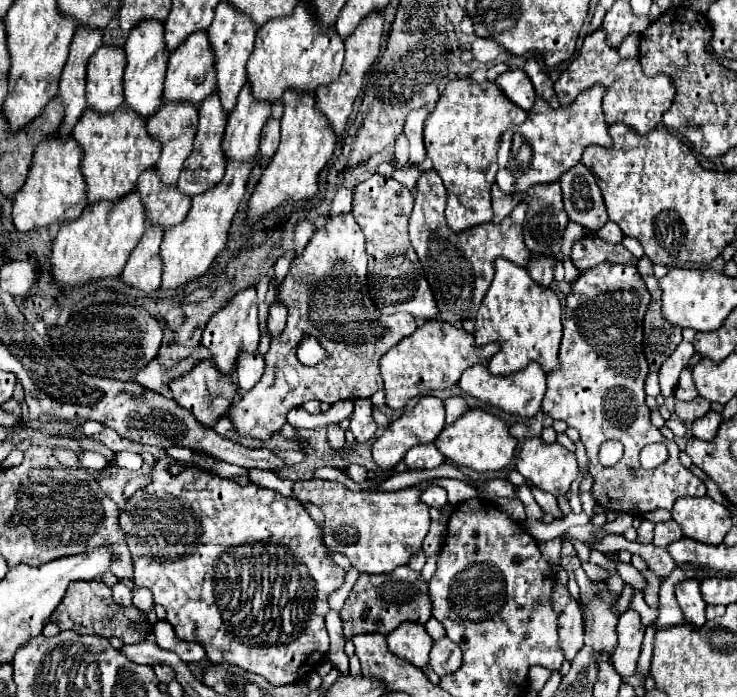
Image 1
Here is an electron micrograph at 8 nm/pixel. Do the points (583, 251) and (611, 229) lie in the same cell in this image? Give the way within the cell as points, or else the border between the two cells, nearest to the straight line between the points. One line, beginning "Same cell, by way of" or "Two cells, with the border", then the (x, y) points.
Two cells, with the border (591, 235), (593, 237), (600, 237), (601, 239), (604, 239), (606, 242), (612, 244), (622, 243)

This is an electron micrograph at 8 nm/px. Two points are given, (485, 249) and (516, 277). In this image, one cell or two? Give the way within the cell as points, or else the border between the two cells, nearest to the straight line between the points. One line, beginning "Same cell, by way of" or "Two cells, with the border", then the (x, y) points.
Two cells, with the border (475, 321), (476, 314), (482, 305), (495, 274), (494, 262), (502, 257), (513, 262), (516, 266), (527, 269)

